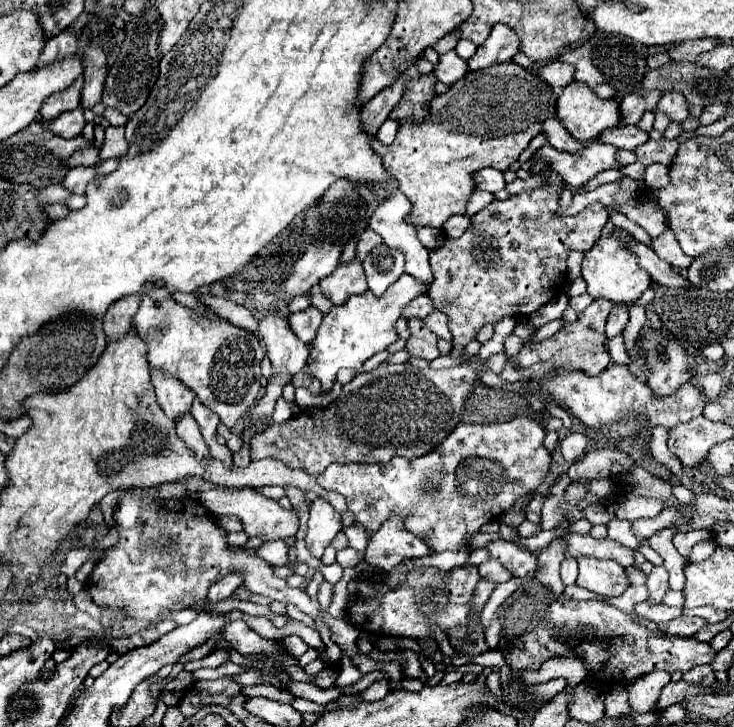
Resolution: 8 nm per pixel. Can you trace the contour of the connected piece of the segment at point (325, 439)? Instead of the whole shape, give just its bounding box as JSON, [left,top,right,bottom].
[250,364,478,474]

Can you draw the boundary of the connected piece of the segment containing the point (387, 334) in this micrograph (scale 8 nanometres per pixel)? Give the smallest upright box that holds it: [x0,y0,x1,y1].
[308,274,426,392]

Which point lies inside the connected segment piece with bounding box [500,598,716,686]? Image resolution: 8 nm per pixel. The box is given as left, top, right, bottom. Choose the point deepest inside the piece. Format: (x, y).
(607, 639)

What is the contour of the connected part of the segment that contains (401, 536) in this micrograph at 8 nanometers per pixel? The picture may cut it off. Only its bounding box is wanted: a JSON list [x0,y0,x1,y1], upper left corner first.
[364,518,430,572]

